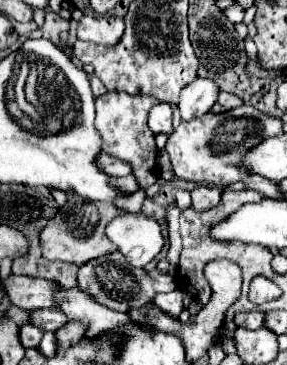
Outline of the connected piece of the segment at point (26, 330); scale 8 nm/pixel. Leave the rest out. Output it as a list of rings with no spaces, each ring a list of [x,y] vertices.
[[[27,322],[27,324],[19,326],[19,340],[25,348],[35,348],[41,342],[41,338],[43,338],[43,330],[37,328],[35,324]]]

